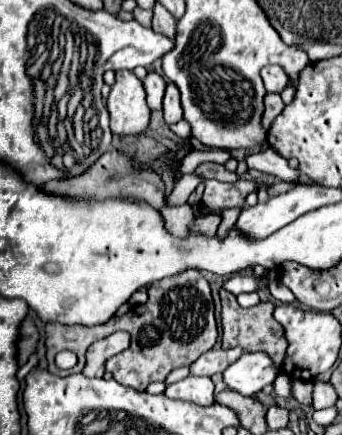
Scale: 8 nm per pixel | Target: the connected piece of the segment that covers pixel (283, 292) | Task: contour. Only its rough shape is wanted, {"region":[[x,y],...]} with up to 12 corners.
{"region":[[282,282],[268,286],[274,300],[296,304],[296,296]]}

